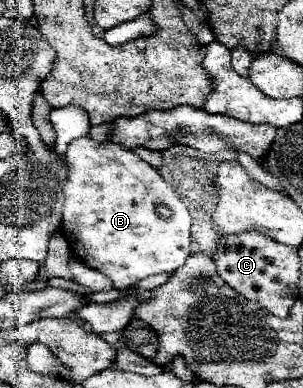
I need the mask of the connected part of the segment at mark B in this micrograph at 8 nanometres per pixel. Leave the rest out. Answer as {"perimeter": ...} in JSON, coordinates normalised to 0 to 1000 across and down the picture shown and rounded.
{"perimeter":[[[277,351],[277,356],[238,361],[224,371],[224,387],[218,387],[218,433],[224,433],[224,464],[218,464],[218,479],[211,479],[218,521],[211,521],[211,546],[205,546],[211,552],[211,562],[205,562],[211,613],[224,619],[238,649],[264,670],[277,670],[290,686],[304,686],[310,696],[323,696],[343,711],[356,711],[376,727],[376,742],[429,742],[436,732],[449,732],[455,722],[469,722],[482,711],[528,706],[528,701],[574,701],[574,696],[587,696],[614,675],[614,665],[627,660],[627,577],[634,577],[627,572],[627,546],[601,526],[601,515],[587,510],[587,500],[574,500],[574,485],[521,448],[521,438],[508,428],[495,428],[488,418],[475,418],[469,407],[455,407],[455,397],[442,397],[436,387],[383,376],[376,366],[317,366],[310,356]]]}

